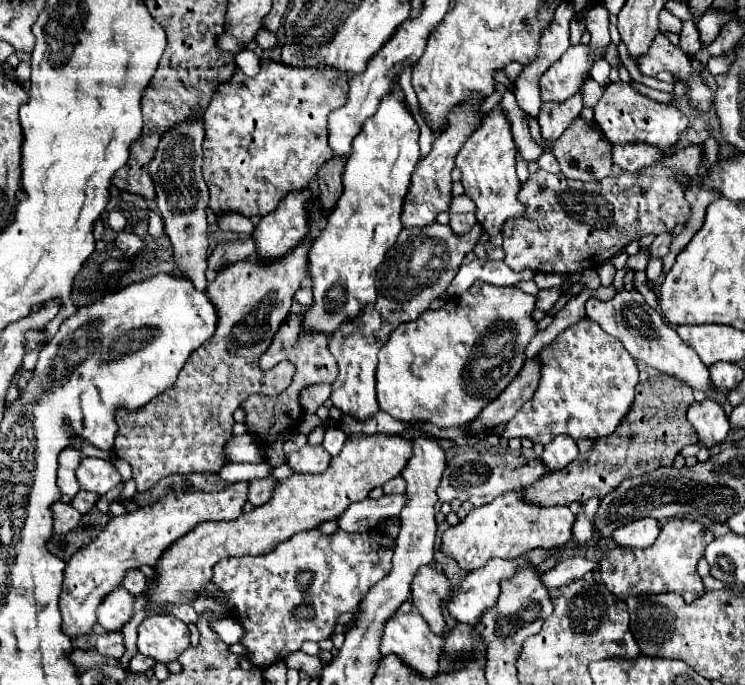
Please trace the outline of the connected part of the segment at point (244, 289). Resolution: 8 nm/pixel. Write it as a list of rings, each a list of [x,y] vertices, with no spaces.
[[[305,239],[301,247],[295,247],[285,259],[279,259],[273,263],[273,267],[257,267],[257,261],[237,261],[233,265],[223,267],[217,273],[217,279],[207,285],[205,293],[209,301],[217,309],[217,331],[205,347],[199,347],[181,369],[181,375],[177,377],[177,383],[173,389],[161,393],[157,399],[149,401],[141,411],[135,415],[129,415],[127,411],[117,413],[117,437],[115,437],[115,455],[119,459],[125,459],[133,467],[133,481],[137,483],[137,491],[151,489],[161,477],[173,475],[173,473],[217,473],[225,463],[223,445],[231,439],[231,427],[233,427],[233,411],[253,393],[277,397],[281,395],[293,379],[295,367],[289,361],[279,363],[271,371],[263,371],[259,367],[259,357],[267,351],[277,327],[281,325],[281,319],[289,315],[293,295],[299,289],[303,277],[305,277],[305,265],[307,265],[307,251],[311,247],[311,239]]]

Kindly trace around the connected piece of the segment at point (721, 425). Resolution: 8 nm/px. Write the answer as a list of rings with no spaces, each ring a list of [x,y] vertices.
[[[705,399],[701,403],[693,403],[687,409],[687,421],[693,425],[699,447],[713,447],[725,441],[729,433],[729,421],[713,399]]]

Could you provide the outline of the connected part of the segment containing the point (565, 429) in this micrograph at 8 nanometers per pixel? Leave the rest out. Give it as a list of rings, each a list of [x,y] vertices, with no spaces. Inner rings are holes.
[[[585,317],[567,327],[551,345],[543,347],[537,357],[541,361],[539,385],[517,415],[507,425],[499,427],[499,437],[527,437],[539,445],[547,445],[557,435],[599,439],[611,435],[629,413],[635,401],[635,387],[639,383],[637,361],[625,351],[619,339],[601,331],[601,327],[591,319]]]

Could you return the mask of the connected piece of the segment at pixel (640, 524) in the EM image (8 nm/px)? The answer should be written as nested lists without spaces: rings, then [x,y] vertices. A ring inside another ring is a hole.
[[[645,517],[645,519],[639,519],[639,521],[633,521],[625,527],[619,527],[615,533],[613,533],[613,539],[621,545],[621,547],[639,547],[639,549],[645,549],[649,545],[655,543],[655,539],[659,537],[659,531],[661,531],[661,525],[657,519],[651,519],[651,517]]]

